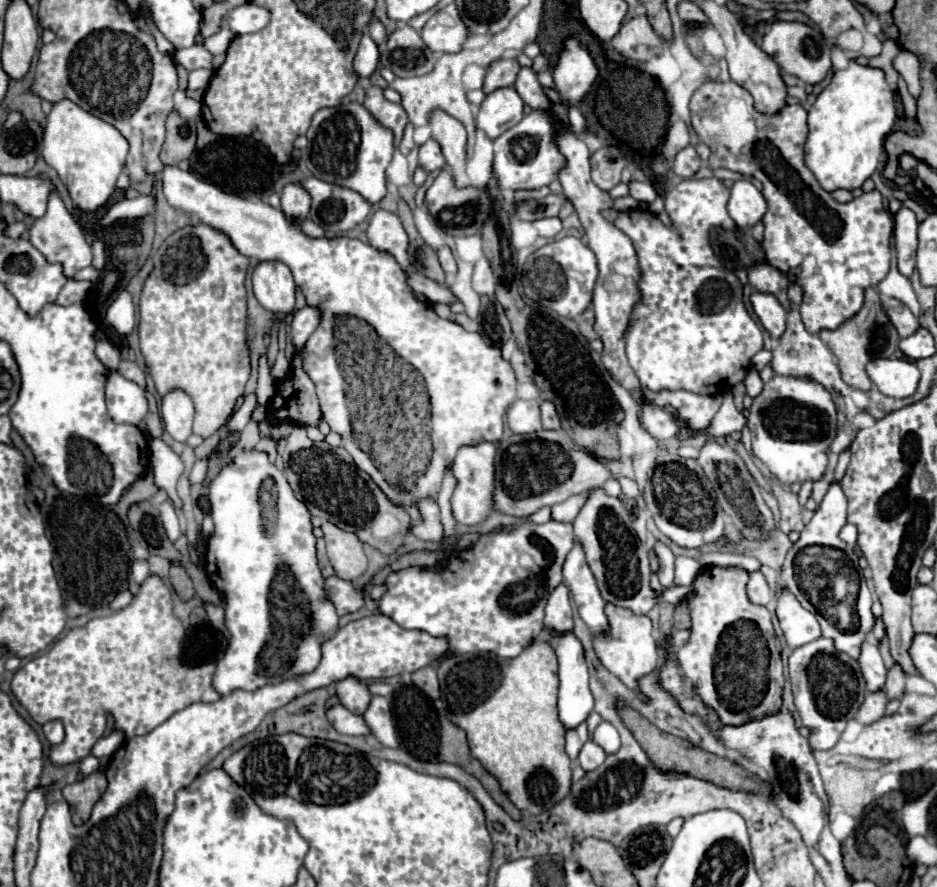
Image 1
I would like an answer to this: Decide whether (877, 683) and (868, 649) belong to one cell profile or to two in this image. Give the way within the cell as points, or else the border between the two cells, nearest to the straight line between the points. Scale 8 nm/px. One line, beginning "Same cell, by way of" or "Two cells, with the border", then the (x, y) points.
Same cell, by way of (872, 678)

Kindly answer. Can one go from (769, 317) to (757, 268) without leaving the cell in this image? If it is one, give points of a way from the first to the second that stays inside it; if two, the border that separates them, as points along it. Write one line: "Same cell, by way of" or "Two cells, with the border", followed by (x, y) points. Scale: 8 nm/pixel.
Two cells, with the border (753, 289), (756, 289), (756, 291), (772, 293), (772, 295), (775, 295), (778, 298), (778, 301), (787, 310)

